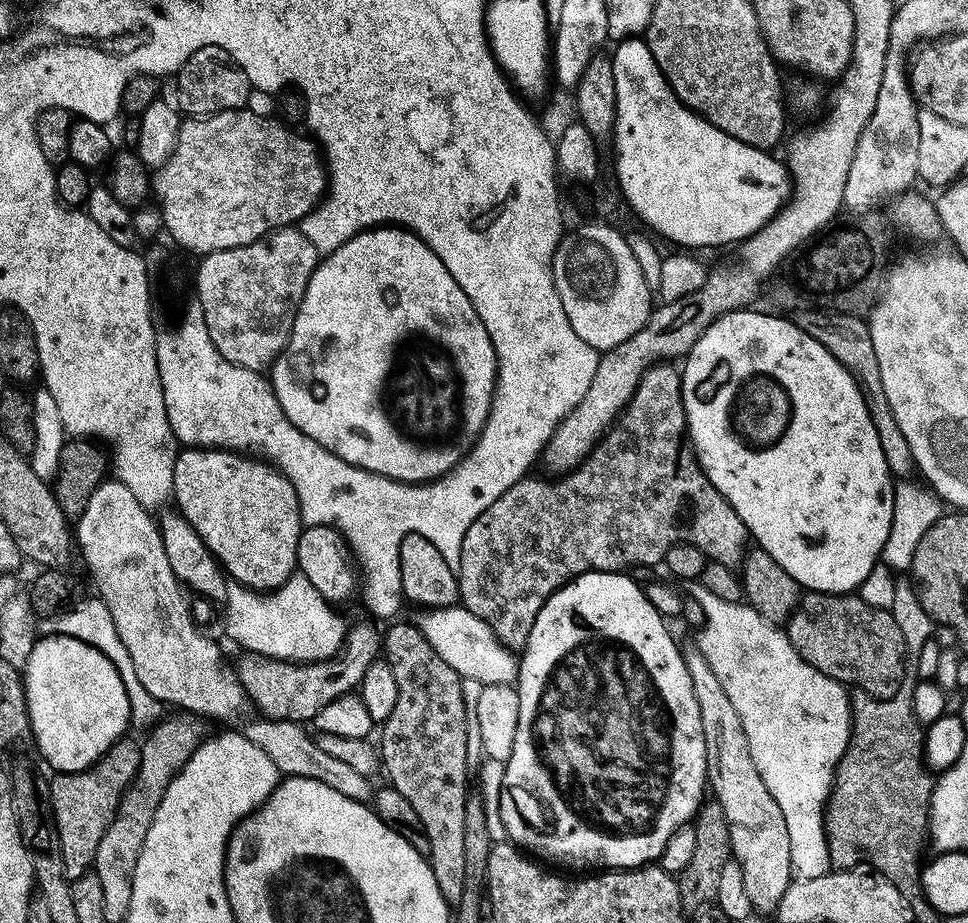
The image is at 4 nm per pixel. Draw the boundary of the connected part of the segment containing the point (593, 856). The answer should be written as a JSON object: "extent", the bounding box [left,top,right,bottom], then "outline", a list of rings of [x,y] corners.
{"extent":[500,572,710,870],"outline":[[[587,572],[561,586],[544,603],[534,622],[534,630],[530,630],[528,644],[522,649],[518,660],[518,683],[515,685],[518,694],[518,734],[514,734],[514,750],[510,750],[510,758],[504,765],[507,794],[500,798],[502,822],[511,843],[529,853],[537,852],[532,853],[537,857],[553,856],[568,864],[593,864],[596,870],[643,868],[645,864],[659,861],[678,829],[695,821],[696,813],[705,803],[710,788],[706,738],[702,734],[702,710],[698,710],[698,698],[694,698],[694,682],[690,682],[690,670],[686,670],[681,645],[676,645],[675,638],[668,633],[664,624],[667,624],[665,617],[654,610],[648,601],[647,591],[624,572]]]}

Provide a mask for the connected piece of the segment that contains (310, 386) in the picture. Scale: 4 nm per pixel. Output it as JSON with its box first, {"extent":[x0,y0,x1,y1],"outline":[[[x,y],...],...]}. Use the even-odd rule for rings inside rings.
{"extent":[270,226,496,484],"outline":[[[377,226],[359,232],[354,238],[338,246],[338,250],[327,253],[317,264],[296,311],[288,345],[272,363],[270,379],[278,398],[278,406],[282,406],[282,414],[286,414],[286,418],[290,418],[290,422],[294,422],[294,426],[302,430],[302,434],[314,438],[318,446],[374,474],[382,474],[404,484],[426,484],[429,480],[447,476],[476,445],[496,389],[496,355],[490,334],[486,334],[486,326],[482,326],[482,318],[478,318],[478,310],[474,310],[462,286],[458,286],[458,282],[450,278],[450,270],[442,266],[442,258],[438,258],[438,254],[434,254],[434,250],[426,246],[421,236],[403,226]]]}

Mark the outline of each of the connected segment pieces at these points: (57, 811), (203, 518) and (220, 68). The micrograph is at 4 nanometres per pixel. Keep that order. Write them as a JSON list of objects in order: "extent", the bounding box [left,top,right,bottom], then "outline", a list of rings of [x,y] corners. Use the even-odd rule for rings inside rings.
[{"extent":[54,738,142,881],"outline":[[[129,738],[113,742],[106,755],[80,772],[61,772],[54,780],[54,815],[60,839],[60,849],[64,855],[64,873],[69,881],[78,879],[96,863],[98,842],[102,834],[114,822],[114,814],[122,802],[124,792],[138,774],[142,762],[141,745]]]},{"extent":[172,447,302,592],"outline":[[[185,447],[176,458],[172,496],[178,512],[194,528],[215,556],[216,563],[235,583],[251,588],[253,592],[273,592],[297,571],[296,551],[302,531],[300,503],[298,494],[294,494],[294,486],[279,468],[263,459],[223,448],[205,450]]]},{"extent":[174,46,250,118],"outline":[[[202,46],[202,50],[194,50],[190,58],[175,73],[174,81],[180,89],[177,90],[175,99],[178,107],[185,117],[199,118],[212,116],[222,110],[243,108],[248,100],[250,85],[246,74],[218,46]]]}]

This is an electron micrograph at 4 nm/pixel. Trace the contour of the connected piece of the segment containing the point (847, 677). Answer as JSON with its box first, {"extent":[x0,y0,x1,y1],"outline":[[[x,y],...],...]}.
{"extent":[786,592,905,700],"outline":[[[813,592],[796,605],[786,623],[788,641],[822,674],[875,700],[889,700],[905,683],[904,639],[887,608],[864,602],[859,594]]]}

